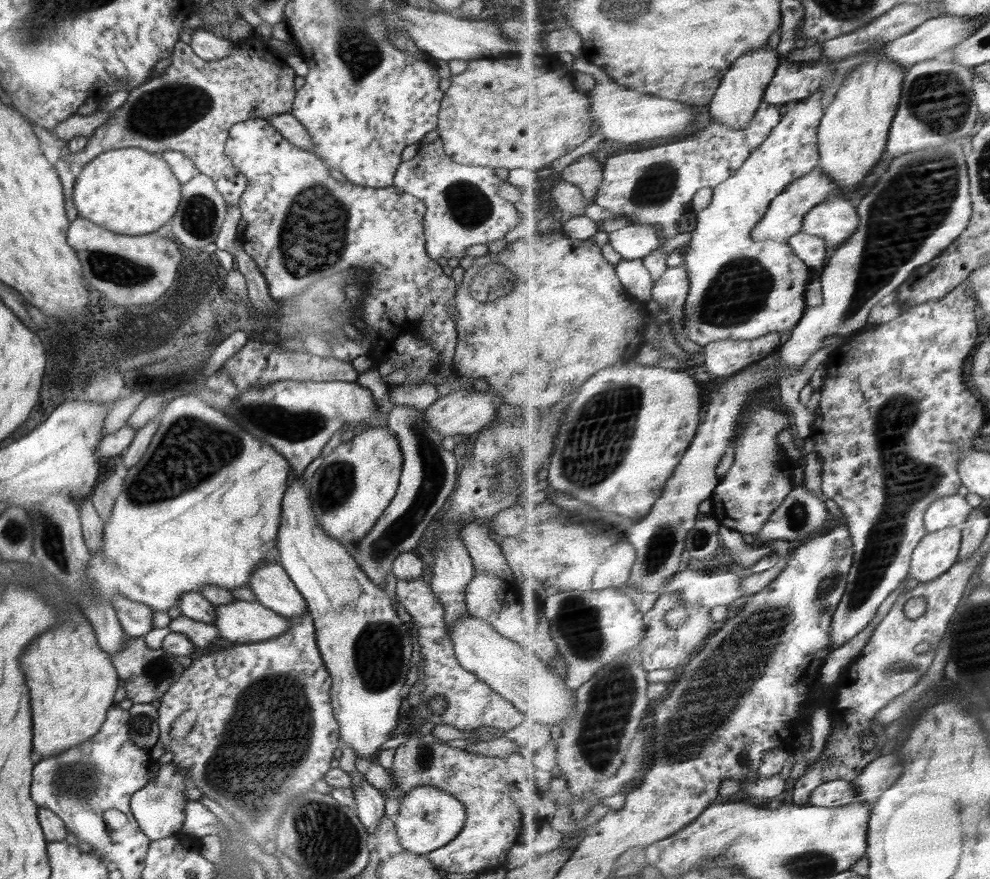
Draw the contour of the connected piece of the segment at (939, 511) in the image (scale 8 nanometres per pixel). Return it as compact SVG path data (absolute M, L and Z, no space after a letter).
M960 494L938 500L930 505L929 512L926 513L925 520L929 534L948 527L963 527L974 510L974 506Z

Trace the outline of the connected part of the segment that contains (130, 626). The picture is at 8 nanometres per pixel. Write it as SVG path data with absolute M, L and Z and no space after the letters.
M114 596L111 602L116 610L119 624L129 638L143 638L154 628L153 611L139 602L132 602L124 596Z

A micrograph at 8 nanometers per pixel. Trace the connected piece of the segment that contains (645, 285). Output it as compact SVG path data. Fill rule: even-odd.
M624 259L617 264L617 272L631 296L645 303L654 300L652 289L655 282L650 270L644 264L644 259Z

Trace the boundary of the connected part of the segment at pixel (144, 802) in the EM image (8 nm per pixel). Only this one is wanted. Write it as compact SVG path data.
M172 762L158 764L158 773L154 780L148 781L144 787L132 794L130 808L139 824L139 830L150 840L161 840L182 830L184 808L186 808L186 789L191 786L187 776L180 773L179 765Z

